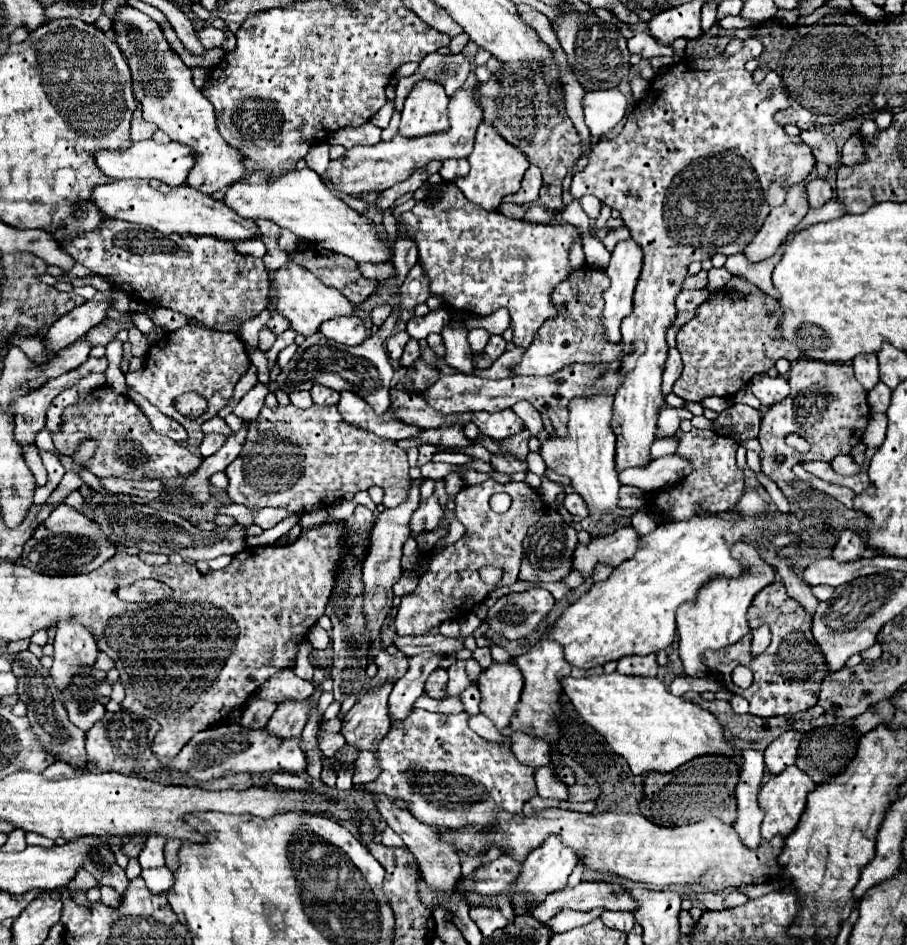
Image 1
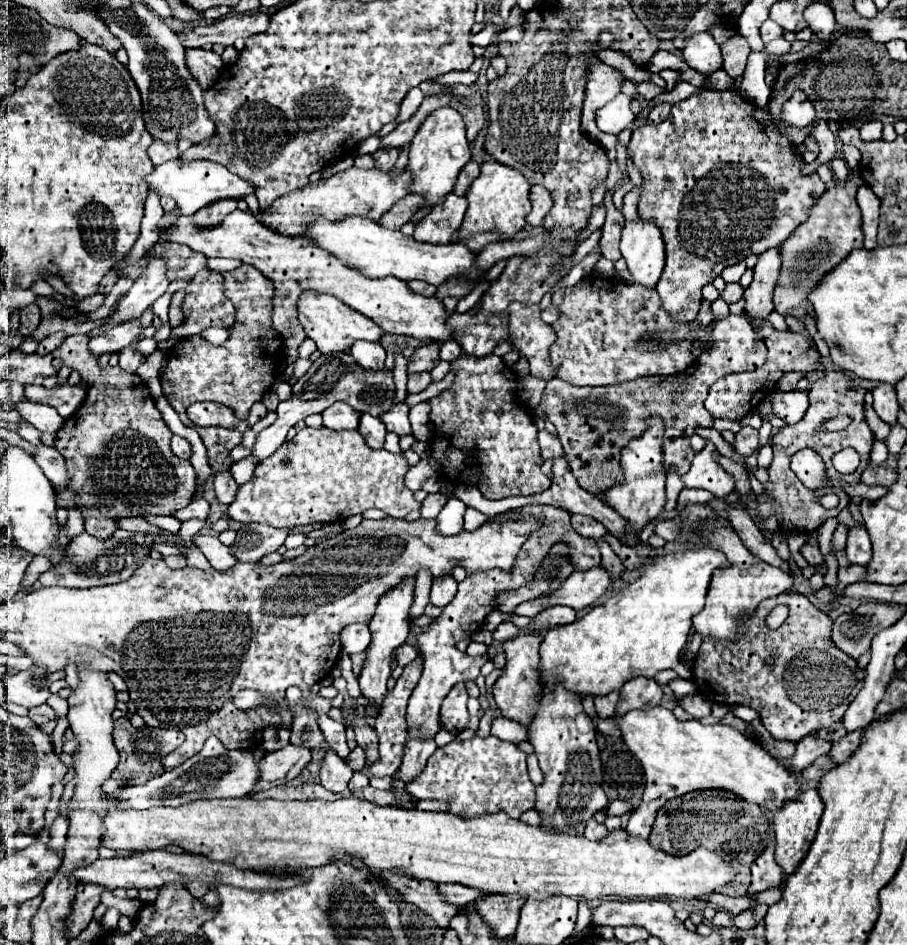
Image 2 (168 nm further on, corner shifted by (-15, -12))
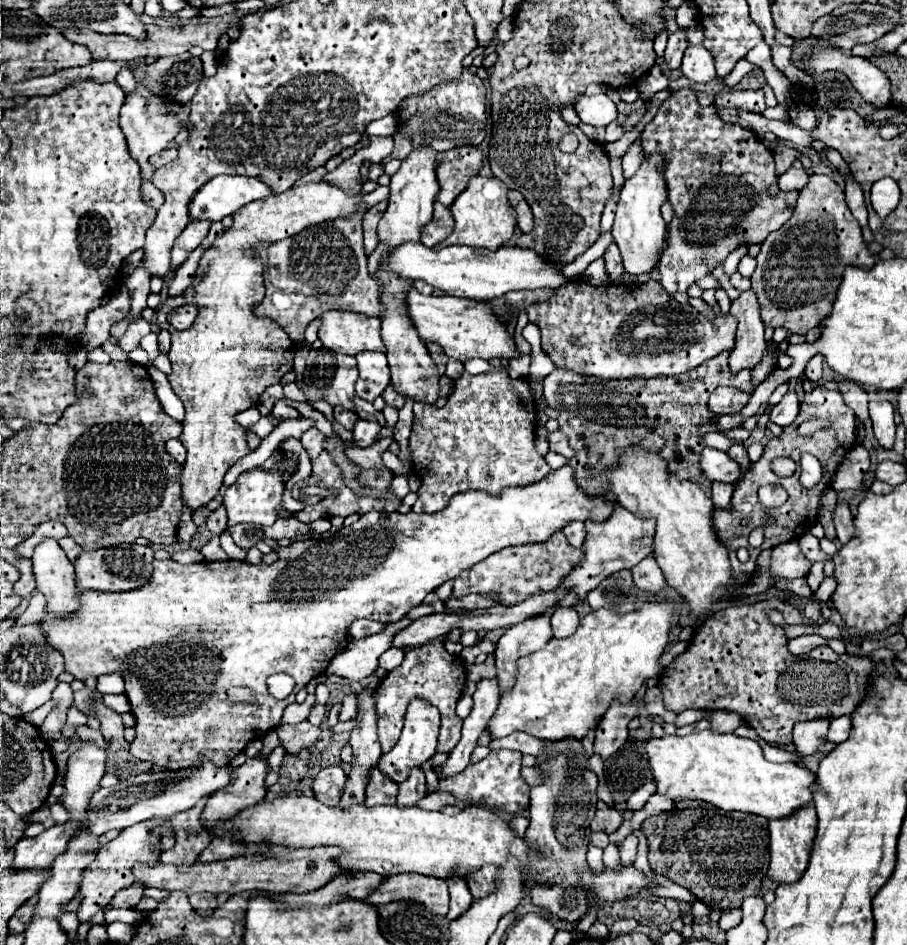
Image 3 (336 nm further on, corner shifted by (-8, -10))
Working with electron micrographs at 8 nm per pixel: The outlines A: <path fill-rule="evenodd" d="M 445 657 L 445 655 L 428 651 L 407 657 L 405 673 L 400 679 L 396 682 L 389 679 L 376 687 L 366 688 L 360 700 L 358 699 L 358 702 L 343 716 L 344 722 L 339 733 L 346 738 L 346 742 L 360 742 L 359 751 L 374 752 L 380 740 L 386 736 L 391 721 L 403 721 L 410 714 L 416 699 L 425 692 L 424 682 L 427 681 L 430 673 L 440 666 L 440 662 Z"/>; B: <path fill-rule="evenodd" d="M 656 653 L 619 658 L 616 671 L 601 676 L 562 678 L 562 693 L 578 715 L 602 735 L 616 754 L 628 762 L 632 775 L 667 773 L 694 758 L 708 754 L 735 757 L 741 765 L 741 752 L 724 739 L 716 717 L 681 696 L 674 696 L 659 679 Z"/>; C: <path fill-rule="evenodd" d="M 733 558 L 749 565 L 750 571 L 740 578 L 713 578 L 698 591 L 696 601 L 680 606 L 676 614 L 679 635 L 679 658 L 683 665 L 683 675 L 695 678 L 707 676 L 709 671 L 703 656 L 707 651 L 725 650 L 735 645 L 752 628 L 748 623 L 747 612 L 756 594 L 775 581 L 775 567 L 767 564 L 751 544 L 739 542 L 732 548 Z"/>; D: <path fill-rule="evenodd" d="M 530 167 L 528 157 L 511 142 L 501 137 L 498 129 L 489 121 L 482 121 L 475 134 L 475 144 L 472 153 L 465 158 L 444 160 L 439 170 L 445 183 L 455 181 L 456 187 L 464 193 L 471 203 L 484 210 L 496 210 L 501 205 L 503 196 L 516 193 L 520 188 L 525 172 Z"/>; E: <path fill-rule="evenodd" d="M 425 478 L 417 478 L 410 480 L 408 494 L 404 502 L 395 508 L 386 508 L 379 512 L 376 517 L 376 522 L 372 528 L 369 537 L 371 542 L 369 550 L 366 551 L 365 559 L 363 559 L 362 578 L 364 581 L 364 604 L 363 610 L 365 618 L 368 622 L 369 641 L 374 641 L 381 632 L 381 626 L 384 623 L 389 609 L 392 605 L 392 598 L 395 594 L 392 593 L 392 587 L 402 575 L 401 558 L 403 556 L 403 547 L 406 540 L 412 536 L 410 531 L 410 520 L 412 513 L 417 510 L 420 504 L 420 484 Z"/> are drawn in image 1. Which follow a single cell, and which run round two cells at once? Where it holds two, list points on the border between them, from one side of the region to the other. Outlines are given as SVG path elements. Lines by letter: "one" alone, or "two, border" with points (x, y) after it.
A: two, border (393, 682), (387, 700), (388, 715), (391, 720)
B: two, border (616, 671), (637, 674), (639, 676), (657, 676)
C: one
D: two, border (467, 159), (469, 166), (467, 174), (454, 180)
E: one

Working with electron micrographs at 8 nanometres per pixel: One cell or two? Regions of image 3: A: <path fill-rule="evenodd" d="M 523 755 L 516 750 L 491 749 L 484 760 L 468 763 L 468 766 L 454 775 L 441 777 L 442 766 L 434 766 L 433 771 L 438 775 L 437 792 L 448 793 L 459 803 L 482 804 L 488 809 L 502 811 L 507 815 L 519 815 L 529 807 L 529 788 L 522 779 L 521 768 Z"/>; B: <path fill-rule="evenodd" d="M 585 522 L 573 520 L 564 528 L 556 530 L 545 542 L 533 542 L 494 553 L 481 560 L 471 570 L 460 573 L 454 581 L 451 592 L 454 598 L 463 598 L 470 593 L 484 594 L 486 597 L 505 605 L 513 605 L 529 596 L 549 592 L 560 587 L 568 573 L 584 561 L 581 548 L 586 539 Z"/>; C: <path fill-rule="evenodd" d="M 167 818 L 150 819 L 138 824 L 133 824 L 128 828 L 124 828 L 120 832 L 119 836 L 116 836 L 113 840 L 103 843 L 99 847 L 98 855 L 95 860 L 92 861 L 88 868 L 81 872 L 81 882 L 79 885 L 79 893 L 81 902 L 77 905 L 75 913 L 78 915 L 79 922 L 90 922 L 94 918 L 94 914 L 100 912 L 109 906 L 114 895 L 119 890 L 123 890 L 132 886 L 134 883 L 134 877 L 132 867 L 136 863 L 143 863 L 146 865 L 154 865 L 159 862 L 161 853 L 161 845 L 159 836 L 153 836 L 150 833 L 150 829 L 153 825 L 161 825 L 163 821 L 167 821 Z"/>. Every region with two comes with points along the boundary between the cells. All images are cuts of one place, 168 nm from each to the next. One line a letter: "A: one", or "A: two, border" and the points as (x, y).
A: one
B: two, border (561, 529), (567, 540), (572, 545), (580, 548)
C: one

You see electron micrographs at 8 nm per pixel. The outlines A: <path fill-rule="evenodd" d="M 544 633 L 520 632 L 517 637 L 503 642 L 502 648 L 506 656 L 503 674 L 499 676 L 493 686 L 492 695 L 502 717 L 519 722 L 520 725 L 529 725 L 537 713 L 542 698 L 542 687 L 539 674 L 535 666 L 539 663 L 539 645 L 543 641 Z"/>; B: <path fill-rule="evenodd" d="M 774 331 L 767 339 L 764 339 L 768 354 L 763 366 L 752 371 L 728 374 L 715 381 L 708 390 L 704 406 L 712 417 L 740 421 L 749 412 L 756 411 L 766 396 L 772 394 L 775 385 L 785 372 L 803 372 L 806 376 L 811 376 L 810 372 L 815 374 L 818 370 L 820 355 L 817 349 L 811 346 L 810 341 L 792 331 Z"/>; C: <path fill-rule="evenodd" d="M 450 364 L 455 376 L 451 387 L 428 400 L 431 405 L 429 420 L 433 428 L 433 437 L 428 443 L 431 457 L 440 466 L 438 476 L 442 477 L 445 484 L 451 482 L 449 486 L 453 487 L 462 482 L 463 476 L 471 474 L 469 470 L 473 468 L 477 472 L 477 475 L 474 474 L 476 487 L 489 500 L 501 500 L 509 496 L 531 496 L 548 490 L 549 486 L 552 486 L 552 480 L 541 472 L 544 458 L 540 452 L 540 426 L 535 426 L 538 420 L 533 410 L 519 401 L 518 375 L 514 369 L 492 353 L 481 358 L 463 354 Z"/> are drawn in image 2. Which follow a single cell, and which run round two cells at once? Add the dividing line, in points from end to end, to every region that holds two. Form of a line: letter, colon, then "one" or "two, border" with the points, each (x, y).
A: one
B: one
C: one

